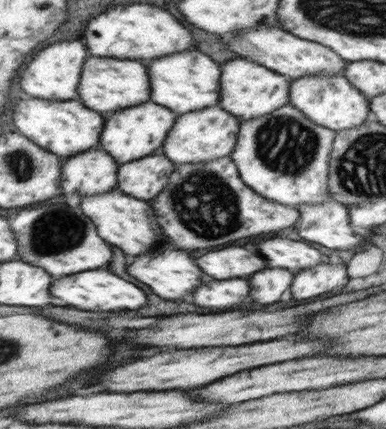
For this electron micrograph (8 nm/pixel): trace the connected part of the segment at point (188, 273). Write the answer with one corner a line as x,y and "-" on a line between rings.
162,246
160,252
154,252
152,260
146,264
136,258
128,272
140,282
148,284
154,294
164,300
184,298
196,286
200,286
202,278
202,270
186,252
168,250
168,246

